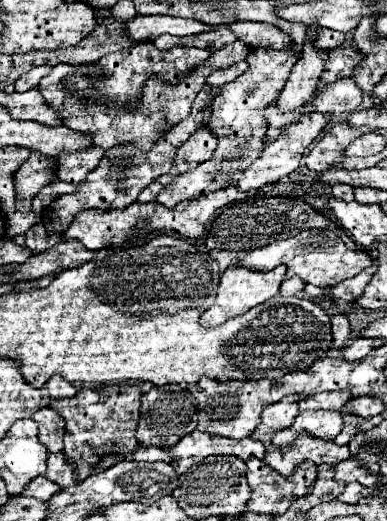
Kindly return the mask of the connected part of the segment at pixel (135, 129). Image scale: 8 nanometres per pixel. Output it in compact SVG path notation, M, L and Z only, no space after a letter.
M237 39L235 43L231 43L231 45L227 45L227 47L219 49L219 51L213 51L211 57L207 59L207 63L201 63L201 65L193 67L191 71L187 71L183 75L183 81L177 83L177 85L165 83L165 79L161 79L159 75L151 75L147 79L147 83L143 85L143 93L139 95L139 107L137 105L131 105L131 107L109 109L107 105L91 103L89 97L77 97L77 95L73 95L69 91L69 87L63 83L65 77L69 73L75 73L75 71L87 71L89 73L89 81L91 83L97 83L101 77L97 75L97 71L93 71L93 65L67 65L67 63L59 63L59 65L53 67L53 71L47 77L43 77L39 81L39 87L37 89L43 95L45 103L61 117L63 125L69 127L69 129L73 129L73 131L77 131L77 133L87 135L93 145L107 149L107 147L113 147L115 143L129 141L129 143L139 143L139 147L143 147L143 151L147 151L147 147L151 147L151 143L155 143L155 139L163 131L165 119L171 125L177 125L179 121L187 119L195 95L201 91L201 87L205 85L205 77L213 69L229 67L231 63L243 61L247 55L249 55L249 47L243 41Z

